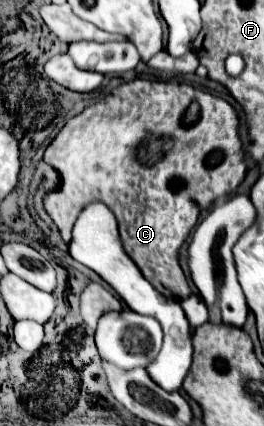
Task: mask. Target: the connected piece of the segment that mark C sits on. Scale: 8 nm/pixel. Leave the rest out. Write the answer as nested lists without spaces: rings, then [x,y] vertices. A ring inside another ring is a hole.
[[[134,79],[122,83],[112,89],[112,93],[108,93],[104,99],[96,101],[94,105],[72,117],[48,145],[44,161],[60,175],[58,189],[46,193],[44,197],[44,209],[56,223],[64,243],[72,239],[72,227],[78,213],[90,201],[102,201],[114,211],[118,223],[122,225],[122,245],[126,255],[162,295],[180,301],[192,295],[190,283],[180,267],[180,247],[186,243],[190,231],[198,223],[200,213],[208,209],[218,197],[234,193],[246,175],[242,143],[238,139],[238,117],[232,105],[210,93],[196,91],[188,83],[150,79]],[[194,99],[200,103],[198,119],[194,123],[186,123],[182,119]],[[194,139],[202,139],[202,151],[206,151],[206,147],[218,147],[218,151],[224,153],[222,161],[212,163],[212,173],[208,173],[206,159],[194,159]]]

